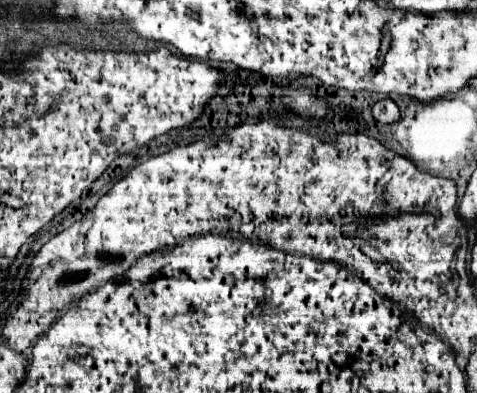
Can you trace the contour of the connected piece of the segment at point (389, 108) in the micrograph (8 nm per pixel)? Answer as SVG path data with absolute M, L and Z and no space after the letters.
M379 100L374 105L373 117L377 122L383 122L383 124L391 124L391 122L397 122L399 120L399 108L393 100Z

